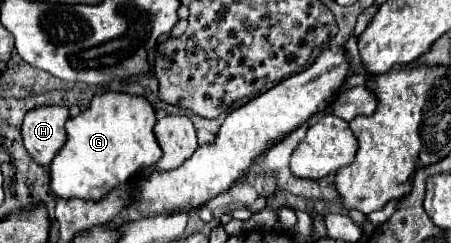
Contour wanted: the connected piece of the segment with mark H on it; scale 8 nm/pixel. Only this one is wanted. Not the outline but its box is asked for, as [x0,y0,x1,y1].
[21,107,67,167]

